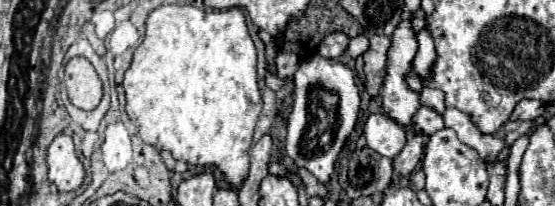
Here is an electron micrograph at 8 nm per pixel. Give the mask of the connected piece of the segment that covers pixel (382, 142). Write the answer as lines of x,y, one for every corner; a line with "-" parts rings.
384,114
368,116
366,126
364,126
364,136
366,136
368,146
386,158
398,156
400,150
408,142
404,128

